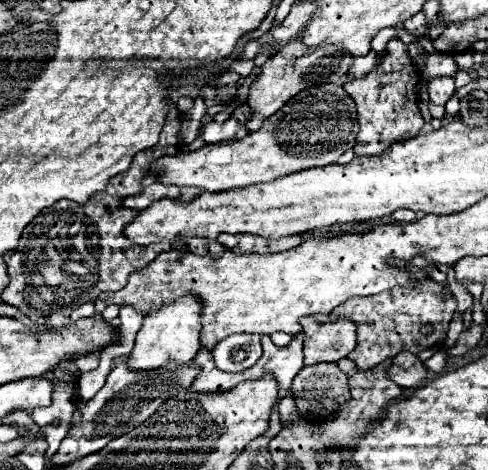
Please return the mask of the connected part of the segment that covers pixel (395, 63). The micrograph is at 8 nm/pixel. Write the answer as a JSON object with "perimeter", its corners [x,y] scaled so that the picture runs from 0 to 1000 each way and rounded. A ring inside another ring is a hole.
{"perimeter":[[[801,85],[789,111],[793,115],[781,119],[781,132],[756,157],[703,179],[707,196],[732,221],[732,255],[740,268],[732,285],[732,306],[723,315],[727,332],[781,328],[801,306],[855,289],[871,264],[850,204],[859,179],[859,149],[834,115],[834,94],[826,94],[822,85]]]}

